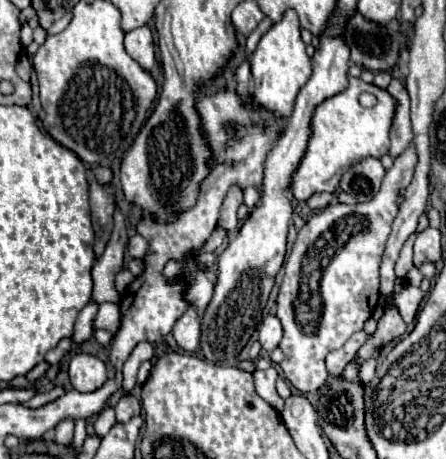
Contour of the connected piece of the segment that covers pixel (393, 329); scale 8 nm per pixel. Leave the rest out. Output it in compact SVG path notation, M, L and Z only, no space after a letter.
M388 307L386 313L384 313L384 317L382 317L382 321L378 323L376 333L372 333L372 337L360 347L358 361L364 363L378 345L390 343L390 341L402 337L404 333L406 333L406 323L400 319L400 313L394 307Z

